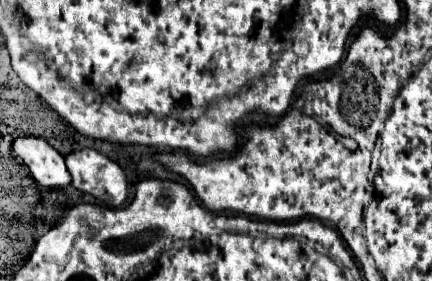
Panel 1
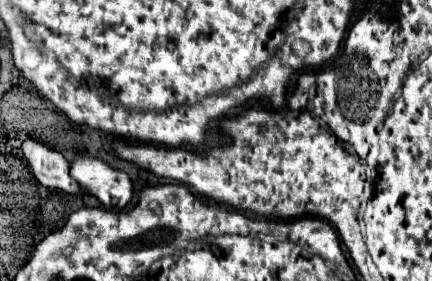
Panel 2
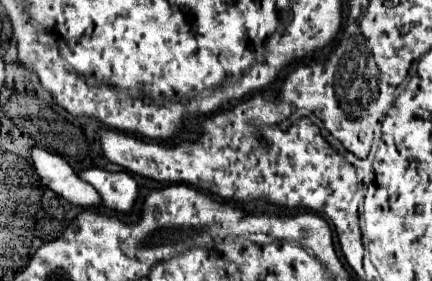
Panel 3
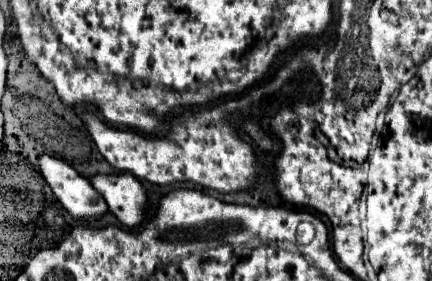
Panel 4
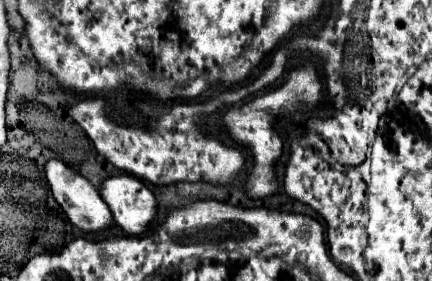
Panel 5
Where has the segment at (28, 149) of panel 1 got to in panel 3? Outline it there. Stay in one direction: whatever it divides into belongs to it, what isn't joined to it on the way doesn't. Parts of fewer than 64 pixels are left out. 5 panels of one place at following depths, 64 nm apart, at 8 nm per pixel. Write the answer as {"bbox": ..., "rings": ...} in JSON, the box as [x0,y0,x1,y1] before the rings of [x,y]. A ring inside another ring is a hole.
{"bbox":[30,148,98,206],"rings":[[[30,148],[30,156],[34,162],[34,170],[40,176],[42,184],[52,188],[56,194],[64,196],[74,206],[98,206],[98,192],[84,180],[76,176],[72,166],[60,156],[46,148]]]}

